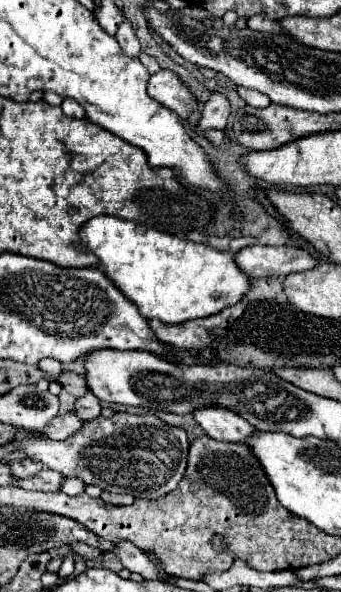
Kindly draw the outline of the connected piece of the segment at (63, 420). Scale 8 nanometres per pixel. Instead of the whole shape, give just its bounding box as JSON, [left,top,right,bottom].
[37,411,83,439]

